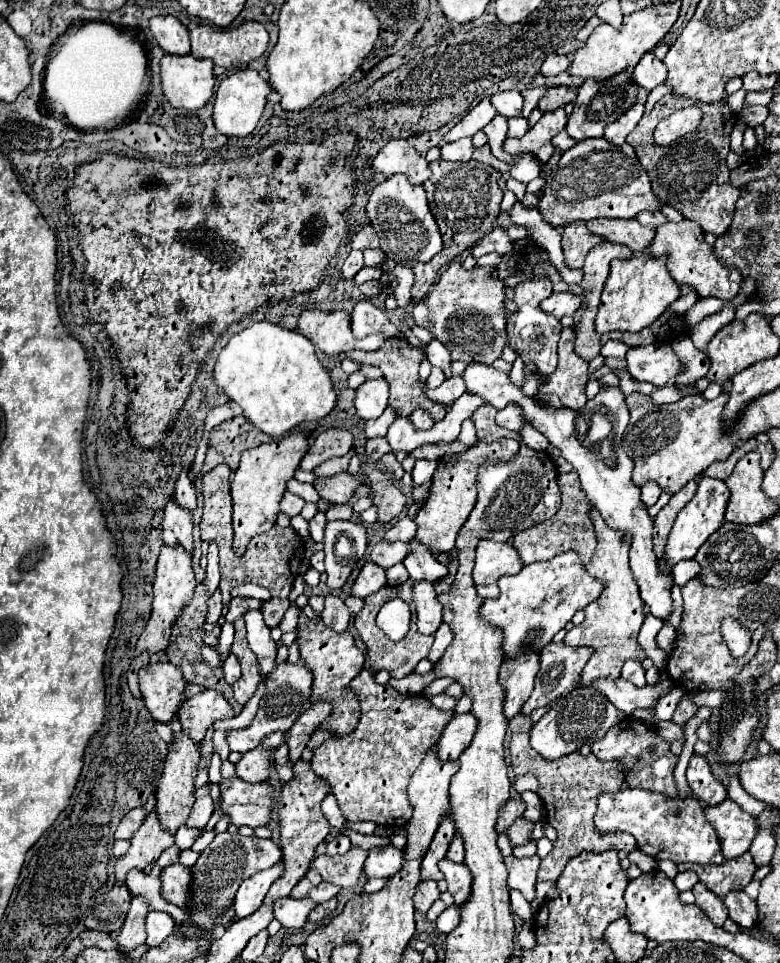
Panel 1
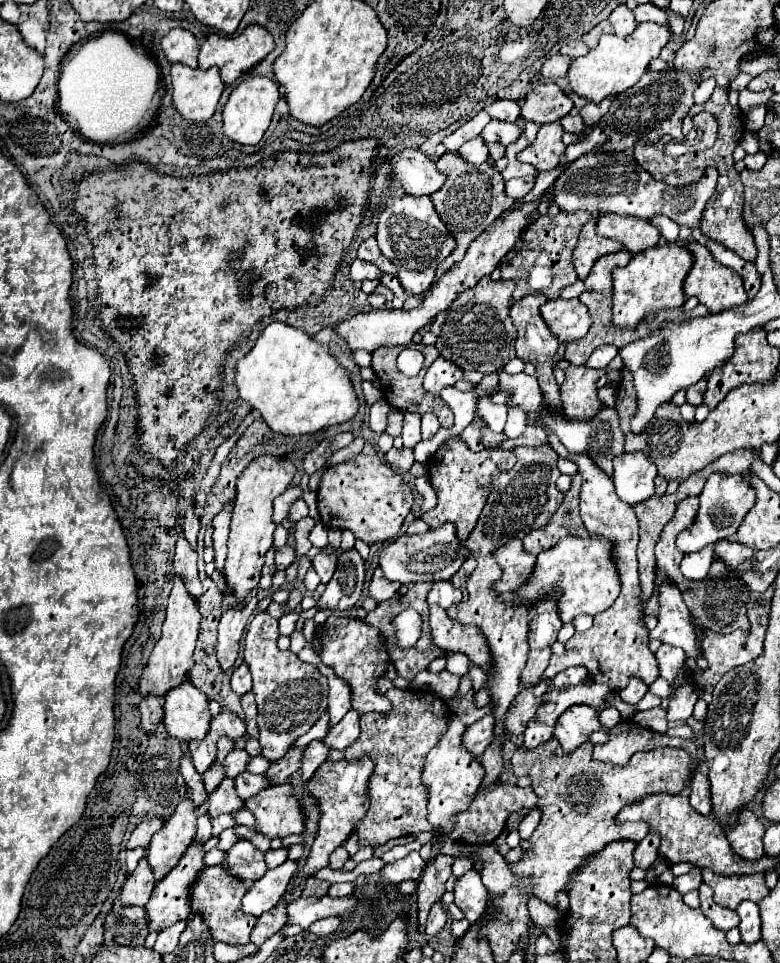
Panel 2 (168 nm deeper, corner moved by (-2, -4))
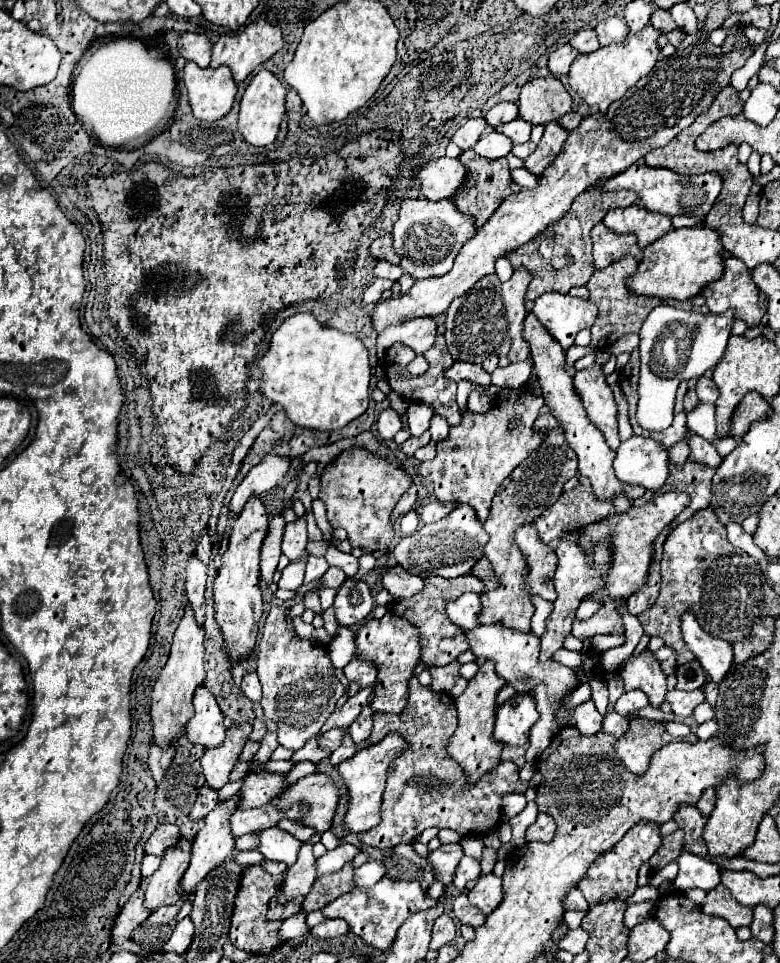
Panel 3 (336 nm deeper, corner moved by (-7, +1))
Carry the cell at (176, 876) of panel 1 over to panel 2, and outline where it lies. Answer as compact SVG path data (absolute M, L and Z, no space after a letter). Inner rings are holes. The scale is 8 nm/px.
M222 865L206 867L202 877L196 881L192 889L192 909L204 913L204 919L216 941L224 941L228 945L248 945L250 943L250 933L256 925L256 917L246 915L242 911L240 901L246 895L246 891L248 887L236 875L228 873L228 869L224 869Z

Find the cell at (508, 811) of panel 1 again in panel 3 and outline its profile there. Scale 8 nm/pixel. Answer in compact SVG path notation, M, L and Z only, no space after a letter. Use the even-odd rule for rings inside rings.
M411 676L409 680L409 700L403 710L403 714L373 714L373 732L369 736L369 742L379 742L385 734L397 732L403 736L403 740L409 744L387 768L387 786L381 800L381 822L367 830L361 840L367 846L375 848L393 848L401 842L411 842L417 834L421 834L425 828L451 828L459 836L487 836L499 830L501 826L501 802L505 794L525 794L529 788L527 782L521 782L519 768L513 762L501 762L497 768L487 772L477 784L465 784L465 778L461 776L461 768L453 764L453 760L447 758L447 742L451 734L457 728L457 712L455 712L455 700L447 692L433 692L431 688L425 688L419 684L417 676Z

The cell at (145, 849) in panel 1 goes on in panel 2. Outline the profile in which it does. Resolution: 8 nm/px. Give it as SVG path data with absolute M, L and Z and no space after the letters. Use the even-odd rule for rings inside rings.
M142 859L136 867L134 873L128 875L122 893L120 893L120 903L122 905L140 905L146 907L150 895L154 889L154 877L150 871L150 865L146 859Z

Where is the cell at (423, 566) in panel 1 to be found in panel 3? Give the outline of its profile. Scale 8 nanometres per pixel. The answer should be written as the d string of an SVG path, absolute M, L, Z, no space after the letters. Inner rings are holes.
M465 592L455 600L449 600L445 604L445 612L451 622L455 622L461 628L473 628L477 626L477 612L479 612L479 596L475 592Z

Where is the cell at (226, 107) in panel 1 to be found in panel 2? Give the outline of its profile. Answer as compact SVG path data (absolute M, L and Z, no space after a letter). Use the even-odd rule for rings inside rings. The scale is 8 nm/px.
M248 77L244 79L230 95L226 107L224 107L224 133L228 139L242 143L242 145L256 145L264 137L266 129L270 127L272 113L276 107L276 101L280 99L278 85L270 81L268 77Z

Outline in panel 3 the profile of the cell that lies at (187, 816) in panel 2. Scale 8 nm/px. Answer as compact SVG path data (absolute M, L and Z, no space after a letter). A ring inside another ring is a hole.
M179 838L179 842L165 850L159 868L149 878L145 888L145 906L153 912L165 904L177 904L179 880L191 860L191 840Z

